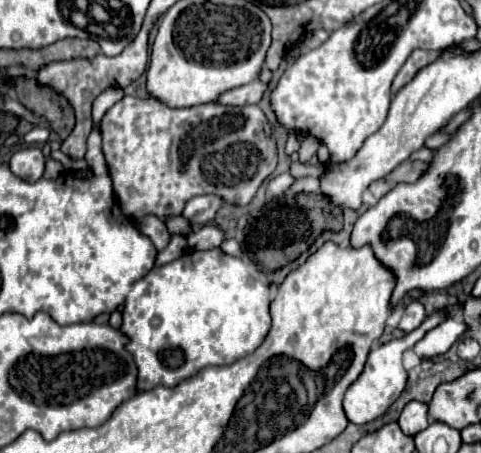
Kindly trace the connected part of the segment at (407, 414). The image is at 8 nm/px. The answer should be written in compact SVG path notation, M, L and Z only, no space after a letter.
M409 401L399 417L399 425L405 435L415 437L419 431L423 431L429 425L427 405L421 401Z

